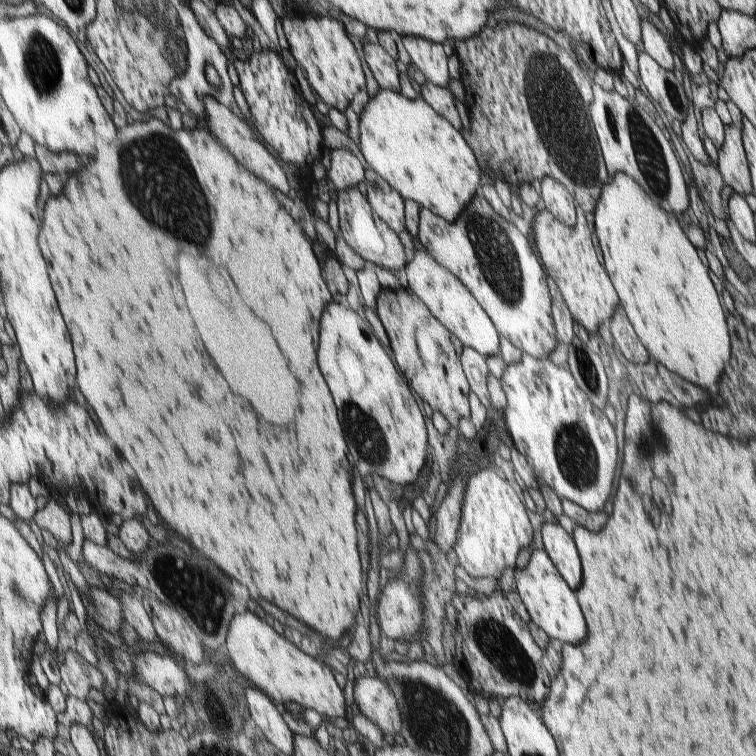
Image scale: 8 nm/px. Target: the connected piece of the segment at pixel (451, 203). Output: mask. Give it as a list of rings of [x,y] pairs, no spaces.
[[[380,89],[378,94],[365,105],[359,119],[359,147],[376,175],[384,178],[403,200],[416,202],[421,208],[434,211],[447,222],[455,222],[472,202],[476,188],[480,188],[480,164],[474,148],[466,138],[438,112],[434,111],[423,98],[408,99],[400,92]]]

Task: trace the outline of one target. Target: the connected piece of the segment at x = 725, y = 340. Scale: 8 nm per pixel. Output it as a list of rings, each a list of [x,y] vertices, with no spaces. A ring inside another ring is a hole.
[[[617,173],[611,182],[604,184],[594,218],[608,275],[614,280],[620,305],[646,351],[657,363],[687,382],[708,392],[718,392],[718,376],[722,376],[724,366],[731,362],[734,336],[728,326],[728,310],[720,298],[724,291],[721,282],[712,272],[712,262],[686,237],[684,222],[664,211],[630,175],[623,173]]]

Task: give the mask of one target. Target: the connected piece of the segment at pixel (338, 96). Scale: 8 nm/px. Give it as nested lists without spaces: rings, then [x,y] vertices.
[[[309,13],[286,16],[283,18],[283,25],[288,42],[292,44],[290,51],[297,61],[300,60],[299,66],[305,71],[313,92],[316,92],[328,107],[345,113],[352,98],[365,87],[360,58],[342,24],[334,18]]]

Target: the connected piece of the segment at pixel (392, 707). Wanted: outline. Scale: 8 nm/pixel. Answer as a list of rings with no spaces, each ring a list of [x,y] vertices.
[[[379,677],[352,680],[349,697],[356,712],[366,715],[384,734],[401,730],[401,713],[392,690]]]

